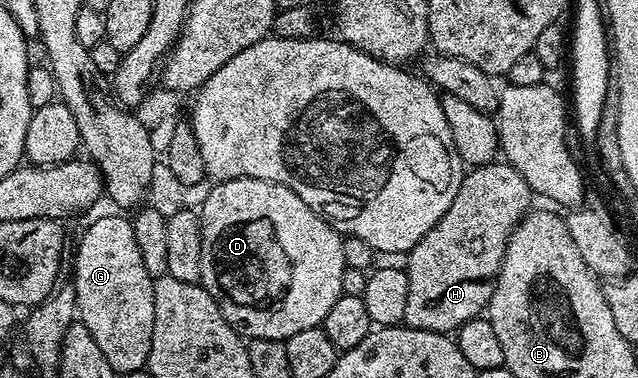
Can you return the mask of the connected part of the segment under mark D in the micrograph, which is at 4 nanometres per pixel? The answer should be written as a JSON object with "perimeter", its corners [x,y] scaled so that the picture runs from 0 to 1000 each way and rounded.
{"perimeter":[[[378,471],[376,476],[353,476],[335,489],[328,524],[321,526],[315,569],[315,749],[326,778],[340,799],[346,831],[357,857],[368,865],[368,876],[382,892],[401,899],[403,894],[422,894],[423,899],[450,902],[459,884],[472,884],[472,873],[498,868],[505,860],[509,831],[522,812],[522,799],[538,780],[534,735],[538,714],[544,706],[541,675],[536,672],[536,640],[539,627],[527,614],[514,582],[498,571],[459,503],[453,503],[439,487],[429,487],[420,476],[403,471]]]}

